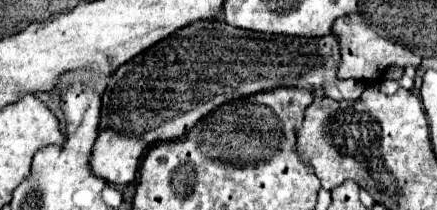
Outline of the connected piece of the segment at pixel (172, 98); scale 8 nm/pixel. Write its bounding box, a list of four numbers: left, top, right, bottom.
[90,19,366,187]

